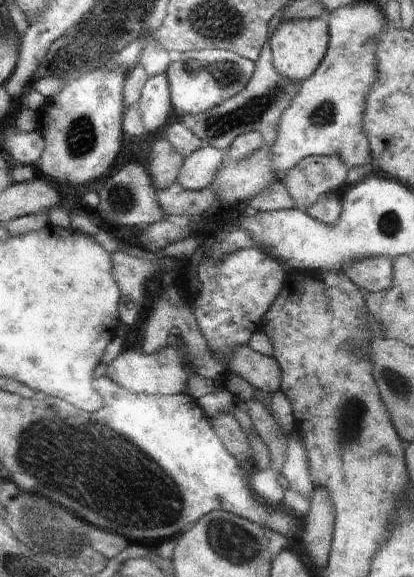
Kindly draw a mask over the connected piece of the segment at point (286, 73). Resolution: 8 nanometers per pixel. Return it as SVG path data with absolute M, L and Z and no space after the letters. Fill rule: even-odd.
M321 18L308 20L275 21L268 40L275 71L292 82L302 82L311 77L321 65L328 50L329 28Z

